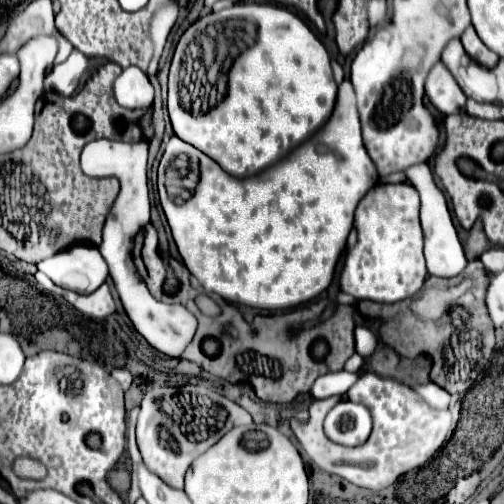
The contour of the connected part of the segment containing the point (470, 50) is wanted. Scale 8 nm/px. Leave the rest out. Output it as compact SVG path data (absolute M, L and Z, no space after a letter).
M472 25L462 33L462 45L464 45L466 53L468 53L474 61L478 61L480 65L484 65L484 67L494 67L494 65L498 63L498 59L500 59L496 53L492 53L492 51L478 39L478 35L476 35L476 31L474 31Z

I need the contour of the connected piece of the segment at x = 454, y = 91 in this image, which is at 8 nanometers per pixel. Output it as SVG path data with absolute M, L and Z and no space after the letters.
M442 61L434 63L426 77L426 95L430 97L432 105L444 115L462 113L466 109L466 95Z

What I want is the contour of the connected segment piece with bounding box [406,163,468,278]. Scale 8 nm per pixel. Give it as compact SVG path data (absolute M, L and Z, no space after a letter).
M426 163L414 165L406 169L406 177L408 181L418 189L420 195L420 223L424 236L424 257L429 275L436 277L451 278L462 273L462 269L466 267L466 257L464 257L464 249L460 245L458 233L454 229L452 217L448 209L448 203L444 193L436 187L436 183L432 181L432 171Z

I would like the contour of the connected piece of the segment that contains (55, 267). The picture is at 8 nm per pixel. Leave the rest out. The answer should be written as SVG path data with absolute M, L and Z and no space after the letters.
M72 245L42 263L38 269L56 285L72 291L96 291L108 277L108 265L94 245Z

